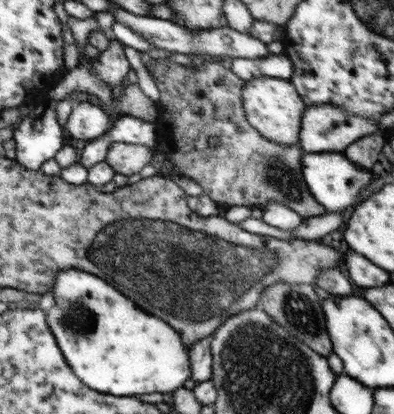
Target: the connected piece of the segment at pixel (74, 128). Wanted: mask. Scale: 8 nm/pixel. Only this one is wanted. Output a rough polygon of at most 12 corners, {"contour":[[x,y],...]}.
{"contour":[[90,102],[77,103],[64,126],[74,139],[92,141],[112,126]]}

